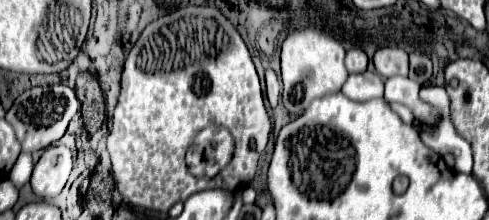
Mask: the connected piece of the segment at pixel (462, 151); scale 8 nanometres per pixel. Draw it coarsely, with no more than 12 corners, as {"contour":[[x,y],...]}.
{"contour":[[422,126],[420,138],[456,170],[472,174],[472,146],[452,128]]}

